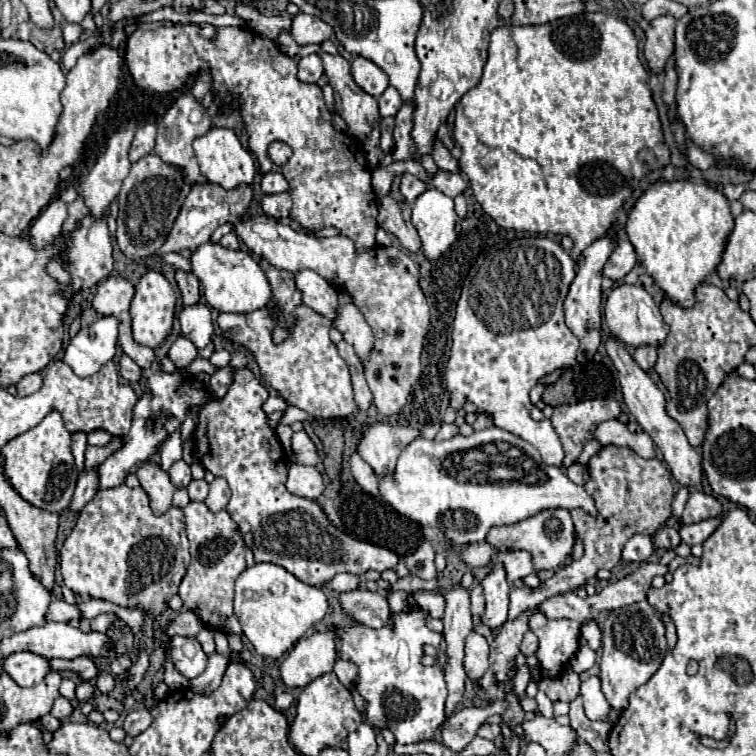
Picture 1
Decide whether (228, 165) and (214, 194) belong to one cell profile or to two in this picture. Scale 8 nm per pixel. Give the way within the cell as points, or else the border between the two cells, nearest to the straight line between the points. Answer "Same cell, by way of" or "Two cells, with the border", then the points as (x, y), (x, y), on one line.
Two cells, with the border (209, 182), (215, 183), (216, 185), (220, 185), (220, 187), (223, 187), (227, 190), (236, 189), (236, 187), (241, 187), (242, 185), (252, 186)

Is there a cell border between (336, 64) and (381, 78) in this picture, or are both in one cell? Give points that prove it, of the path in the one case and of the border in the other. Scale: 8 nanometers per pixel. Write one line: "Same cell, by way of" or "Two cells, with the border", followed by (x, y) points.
Two cells, with the border (351, 62), (351, 72), (354, 81), (360, 86), (360, 89), (377, 98)

